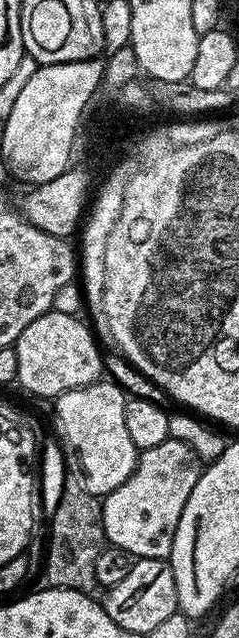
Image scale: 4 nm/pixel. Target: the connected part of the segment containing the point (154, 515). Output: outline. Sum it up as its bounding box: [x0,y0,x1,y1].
[102,438,201,559]

